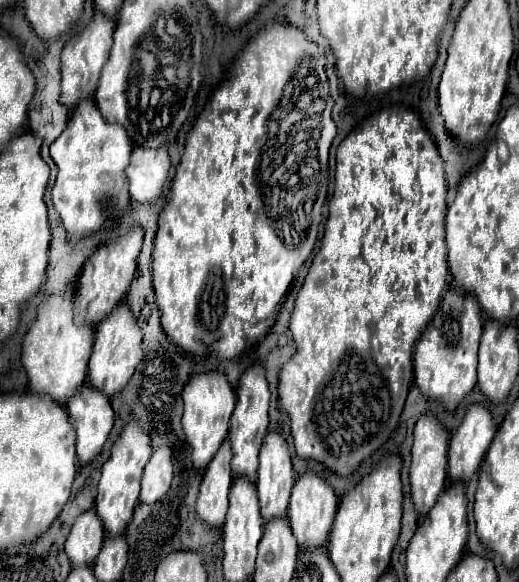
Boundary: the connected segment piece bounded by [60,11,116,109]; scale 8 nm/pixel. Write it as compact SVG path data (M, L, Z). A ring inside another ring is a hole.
M96 11L94 17L90 19L88 27L82 31L82 35L72 37L64 45L64 49L60 53L60 77L62 77L60 103L64 103L66 107L72 109L72 107L76 107L80 103L80 99L94 95L100 71L102 71L104 63L108 61L114 27L116 27L116 21L112 21L112 17L104 17L100 11Z

